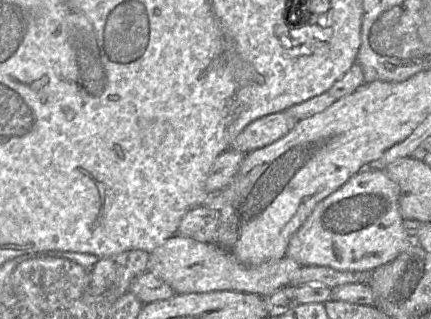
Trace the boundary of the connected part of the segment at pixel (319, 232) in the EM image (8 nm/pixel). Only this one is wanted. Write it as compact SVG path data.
M365 169L320 201L290 238L286 256L300 266L326 266L337 271L372 272L394 260L411 244L399 209L399 187L385 171Z

